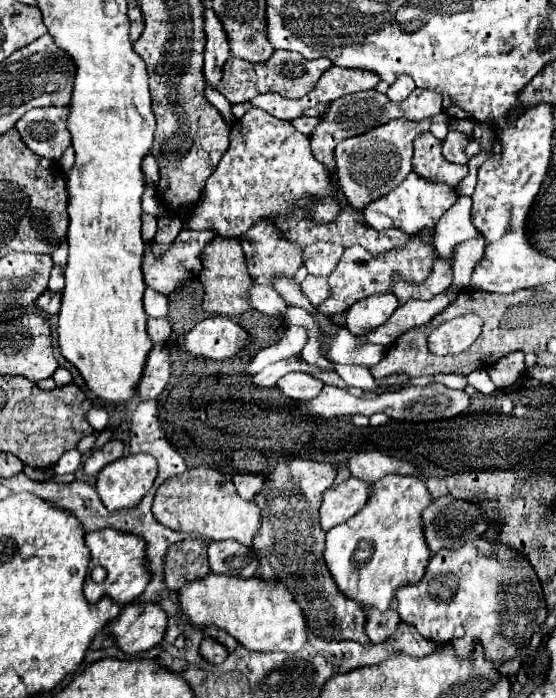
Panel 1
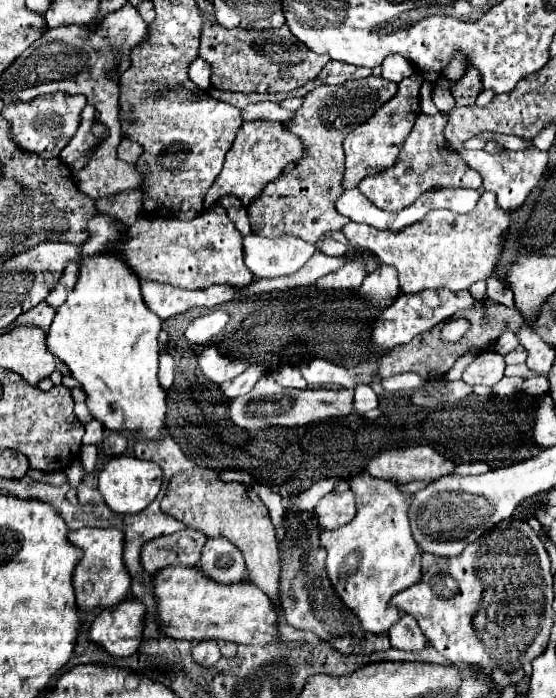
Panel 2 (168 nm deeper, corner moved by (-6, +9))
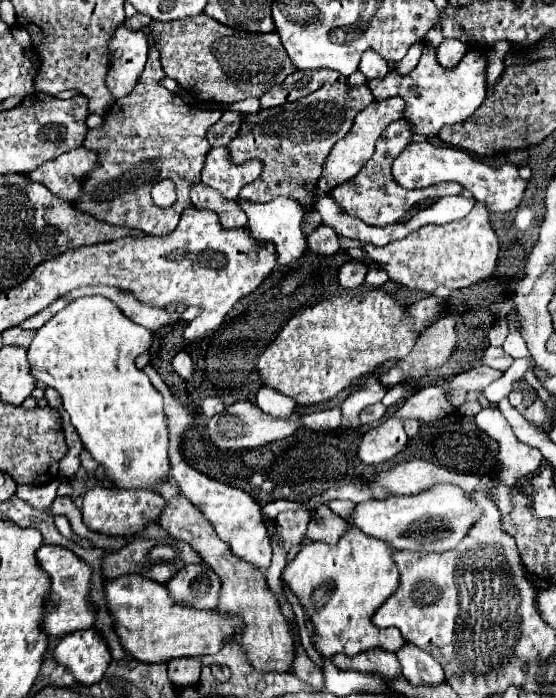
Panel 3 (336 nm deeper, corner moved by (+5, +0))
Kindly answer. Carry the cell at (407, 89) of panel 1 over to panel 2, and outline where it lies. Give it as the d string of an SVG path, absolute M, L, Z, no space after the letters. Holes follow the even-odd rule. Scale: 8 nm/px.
M401 55L387 57L381 67L383 67L383 75L381 77L387 79L387 81L393 81L393 83L401 83L405 77L409 77L409 75L415 73L413 67L411 67L411 63L407 59L403 59Z

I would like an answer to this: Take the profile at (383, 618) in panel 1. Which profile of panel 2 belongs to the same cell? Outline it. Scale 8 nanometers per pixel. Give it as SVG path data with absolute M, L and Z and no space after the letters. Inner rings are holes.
M403 613L399 617L399 621L395 621L387 633L389 633L391 645L397 649L403 649L403 651L421 651L427 643L427 639L421 633L415 619L411 619L411 615L407 615L407 613Z

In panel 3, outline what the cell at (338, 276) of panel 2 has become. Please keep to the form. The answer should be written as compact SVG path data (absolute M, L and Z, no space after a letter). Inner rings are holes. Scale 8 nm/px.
M348 262L340 268L338 280L342 288L356 288L364 284L364 276L368 272L368 266L364 262Z

